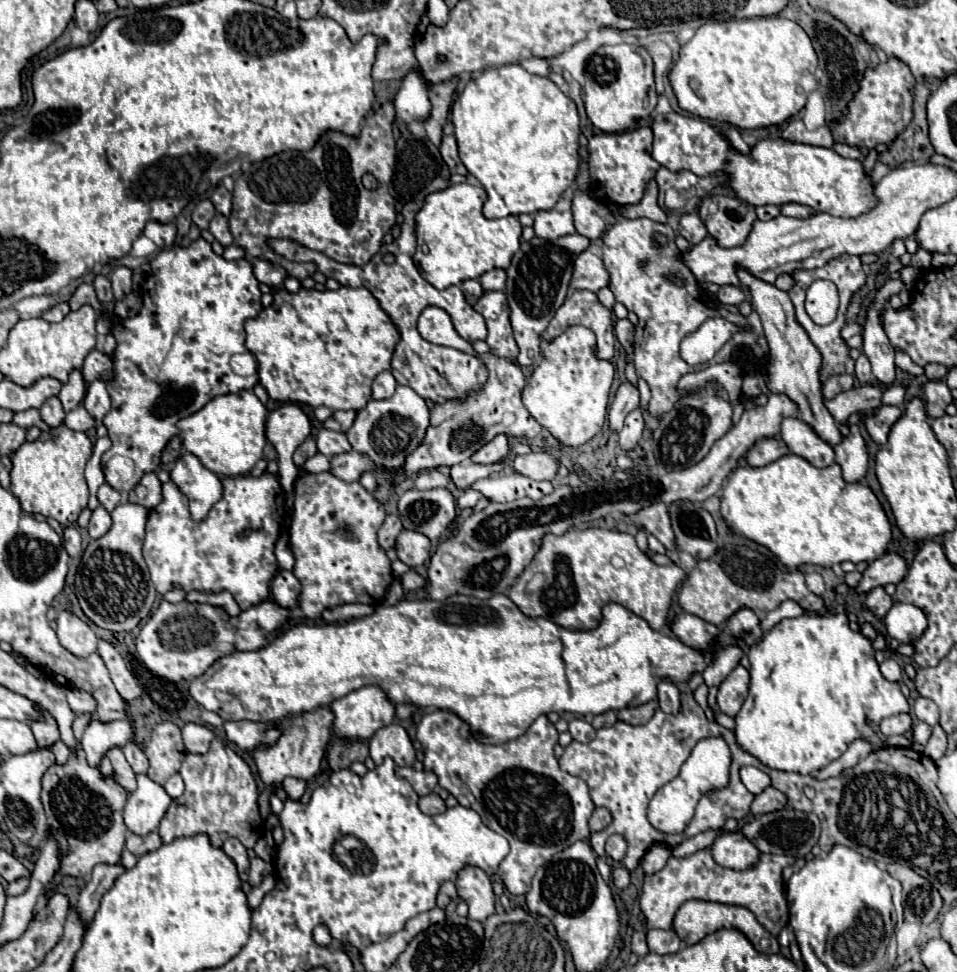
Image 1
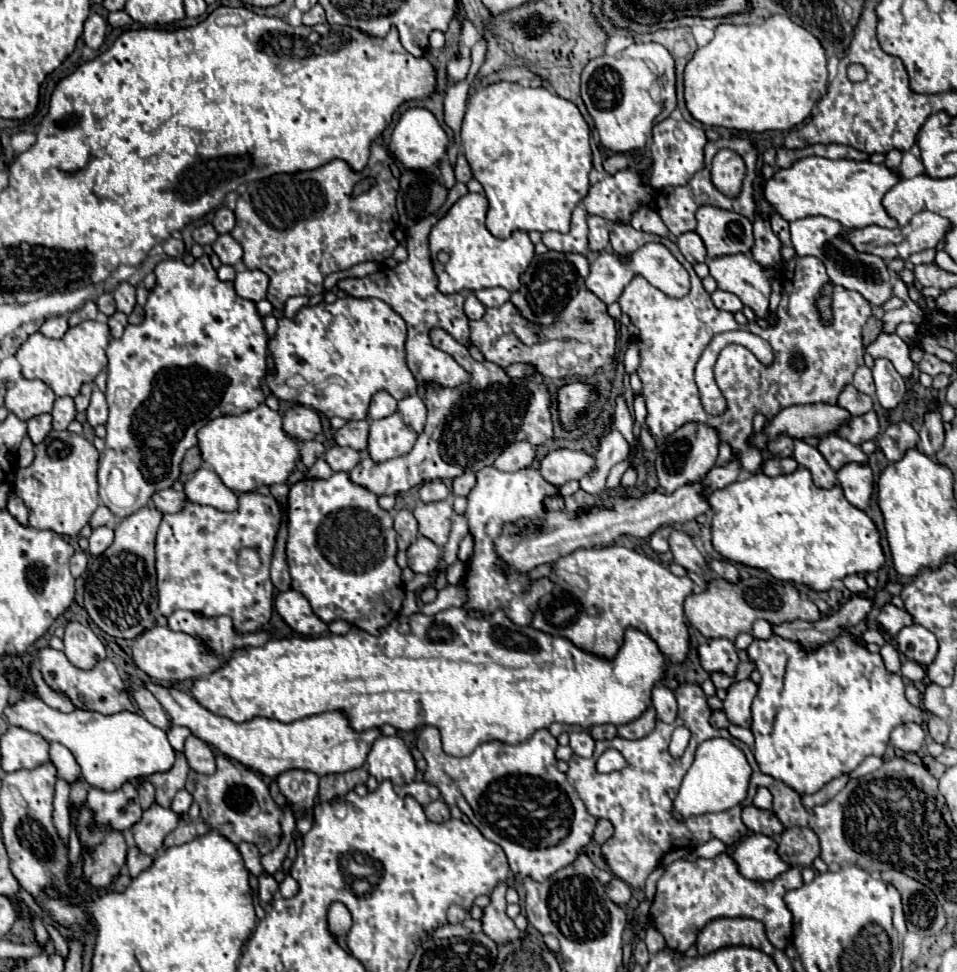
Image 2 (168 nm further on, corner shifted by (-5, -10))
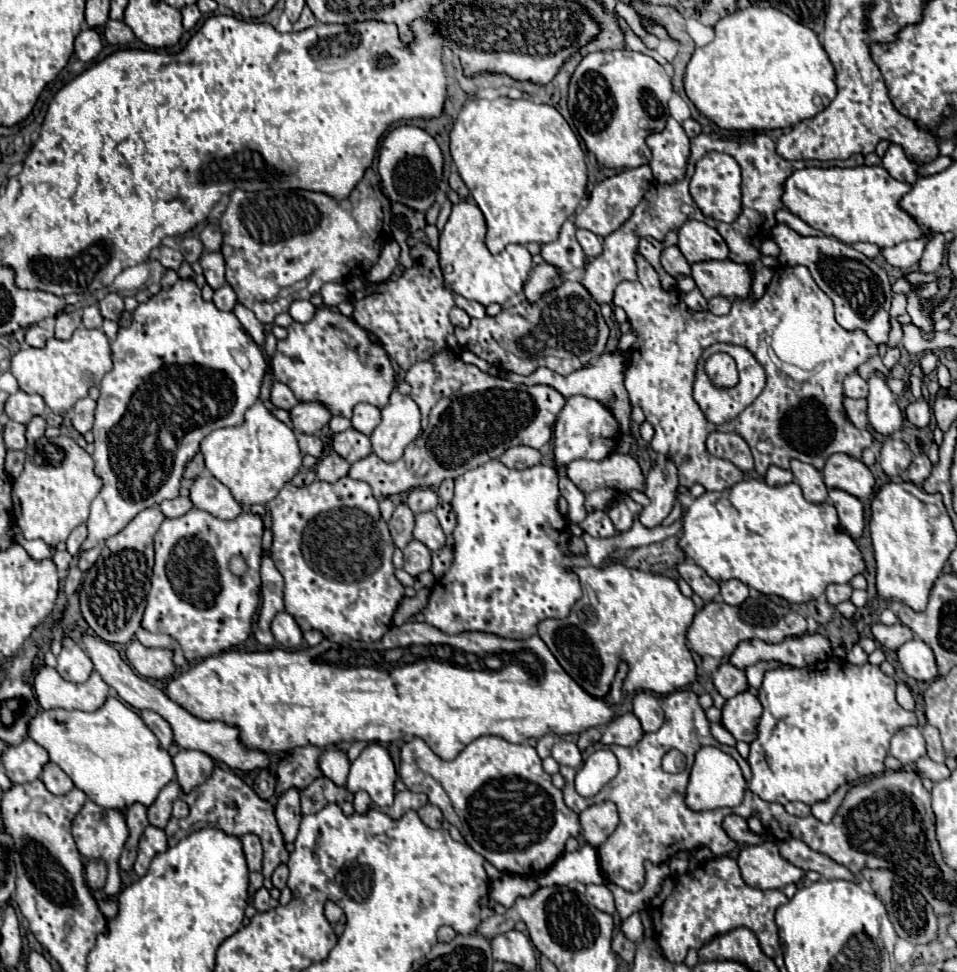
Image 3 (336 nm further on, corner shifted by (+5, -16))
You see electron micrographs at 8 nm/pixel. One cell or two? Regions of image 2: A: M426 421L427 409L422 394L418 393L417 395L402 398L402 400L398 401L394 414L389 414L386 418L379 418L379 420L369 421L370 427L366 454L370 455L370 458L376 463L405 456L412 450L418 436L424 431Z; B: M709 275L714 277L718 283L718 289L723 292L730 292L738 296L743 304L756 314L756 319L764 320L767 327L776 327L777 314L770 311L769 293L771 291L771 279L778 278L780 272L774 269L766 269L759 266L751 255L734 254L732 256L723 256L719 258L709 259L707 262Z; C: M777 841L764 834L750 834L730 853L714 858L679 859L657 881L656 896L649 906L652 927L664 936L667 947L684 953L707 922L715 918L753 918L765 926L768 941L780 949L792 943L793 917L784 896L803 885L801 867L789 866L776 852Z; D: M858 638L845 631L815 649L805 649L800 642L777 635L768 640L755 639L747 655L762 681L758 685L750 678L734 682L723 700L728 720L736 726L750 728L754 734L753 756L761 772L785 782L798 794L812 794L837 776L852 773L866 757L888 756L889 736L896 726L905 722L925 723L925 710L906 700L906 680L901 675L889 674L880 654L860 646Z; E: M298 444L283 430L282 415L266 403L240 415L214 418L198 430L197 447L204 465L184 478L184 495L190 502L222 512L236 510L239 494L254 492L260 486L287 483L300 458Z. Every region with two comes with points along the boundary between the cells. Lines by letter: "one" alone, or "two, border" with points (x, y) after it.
A: one
B: one
C: two, border (730, 853), (736, 869), (748, 879), (756, 881), (772, 880), (790, 867)
D: two, border (757, 685), (757, 691), (750, 706), (749, 727)
E: two, border (204, 465), (208, 466), (237, 495)

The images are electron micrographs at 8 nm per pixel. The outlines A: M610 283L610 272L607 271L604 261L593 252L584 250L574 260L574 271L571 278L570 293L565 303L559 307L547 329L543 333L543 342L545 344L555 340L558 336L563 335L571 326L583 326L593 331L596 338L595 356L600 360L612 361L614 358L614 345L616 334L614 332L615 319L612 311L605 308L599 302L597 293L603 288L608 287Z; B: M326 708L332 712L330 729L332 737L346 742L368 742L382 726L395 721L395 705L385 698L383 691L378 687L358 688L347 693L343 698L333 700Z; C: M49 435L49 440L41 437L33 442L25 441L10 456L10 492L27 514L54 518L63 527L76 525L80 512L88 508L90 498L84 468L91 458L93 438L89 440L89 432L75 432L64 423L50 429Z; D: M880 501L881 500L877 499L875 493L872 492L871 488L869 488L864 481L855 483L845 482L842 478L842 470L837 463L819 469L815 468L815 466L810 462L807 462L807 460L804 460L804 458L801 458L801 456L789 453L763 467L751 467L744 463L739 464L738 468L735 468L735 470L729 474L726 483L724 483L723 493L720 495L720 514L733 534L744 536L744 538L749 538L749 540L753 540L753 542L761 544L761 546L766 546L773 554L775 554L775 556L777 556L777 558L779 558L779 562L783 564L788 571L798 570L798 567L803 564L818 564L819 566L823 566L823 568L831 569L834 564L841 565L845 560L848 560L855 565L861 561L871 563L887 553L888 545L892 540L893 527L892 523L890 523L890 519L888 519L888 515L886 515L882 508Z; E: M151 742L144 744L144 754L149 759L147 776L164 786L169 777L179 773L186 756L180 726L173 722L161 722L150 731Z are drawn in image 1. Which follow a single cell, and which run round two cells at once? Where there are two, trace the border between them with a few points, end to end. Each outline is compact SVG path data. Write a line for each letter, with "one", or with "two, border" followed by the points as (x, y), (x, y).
A: two, border (570, 291), (579, 288), (588, 289), (596, 293)
B: one
C: one
D: one
E: one

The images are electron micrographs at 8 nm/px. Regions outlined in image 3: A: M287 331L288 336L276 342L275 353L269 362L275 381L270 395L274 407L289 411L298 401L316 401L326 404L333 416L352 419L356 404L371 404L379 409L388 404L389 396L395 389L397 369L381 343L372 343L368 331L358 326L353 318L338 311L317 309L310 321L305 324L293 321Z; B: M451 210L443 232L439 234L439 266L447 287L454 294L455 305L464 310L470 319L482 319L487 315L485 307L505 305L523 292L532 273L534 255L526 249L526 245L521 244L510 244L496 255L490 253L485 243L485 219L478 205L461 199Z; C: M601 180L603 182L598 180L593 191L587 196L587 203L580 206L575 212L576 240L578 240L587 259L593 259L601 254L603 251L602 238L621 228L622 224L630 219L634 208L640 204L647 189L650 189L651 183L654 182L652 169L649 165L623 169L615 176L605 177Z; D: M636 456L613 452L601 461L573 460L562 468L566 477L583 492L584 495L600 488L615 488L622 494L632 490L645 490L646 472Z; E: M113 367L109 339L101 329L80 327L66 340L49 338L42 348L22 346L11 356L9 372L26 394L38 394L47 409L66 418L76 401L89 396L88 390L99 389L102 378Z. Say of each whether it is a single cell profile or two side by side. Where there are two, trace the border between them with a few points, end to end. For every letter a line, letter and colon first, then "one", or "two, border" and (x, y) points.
A: two, border (275, 381), (281, 381), (298, 400)
B: two, border (454, 294), (459, 294), (485, 306)
C: two, border (577, 227), (589, 229), (601, 238)
D: one
E: one

